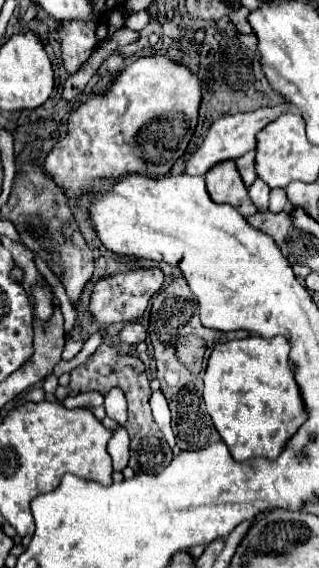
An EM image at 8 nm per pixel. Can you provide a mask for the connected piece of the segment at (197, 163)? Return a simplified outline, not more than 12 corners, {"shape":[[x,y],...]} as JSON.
{"shape":[[289,103],[217,119],[185,173],[255,149],[257,133]]}

